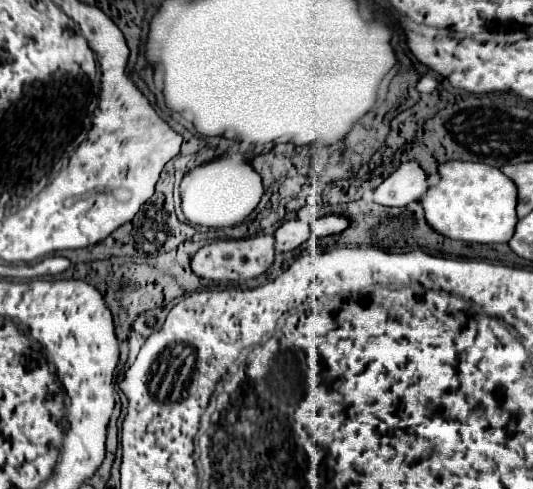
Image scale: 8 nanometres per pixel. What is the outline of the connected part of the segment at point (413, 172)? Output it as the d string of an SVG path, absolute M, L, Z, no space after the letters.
M403 162L373 192L373 202L383 206L407 206L427 192L427 176L417 162Z

